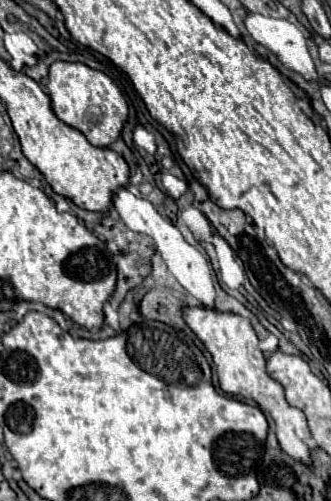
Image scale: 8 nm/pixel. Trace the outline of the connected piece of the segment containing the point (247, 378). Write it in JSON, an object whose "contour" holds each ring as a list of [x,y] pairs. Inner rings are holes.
{"contour":[[[185,307],[183,309],[187,325],[193,329],[193,333],[201,339],[201,343],[207,347],[207,351],[213,357],[217,377],[219,377],[219,387],[229,393],[229,395],[239,395],[245,399],[253,399],[261,411],[269,413],[277,425],[277,440],[281,449],[293,457],[295,461],[301,461],[303,465],[313,469],[311,461],[311,449],[307,445],[311,433],[307,419],[301,409],[291,407],[285,399],[285,389],[281,383],[271,379],[265,371],[265,355],[259,351],[259,339],[255,335],[253,325],[249,319],[231,315],[231,313],[221,313],[217,309],[207,309],[207,307]]]}

